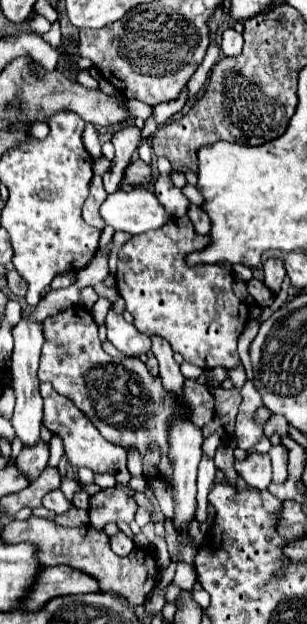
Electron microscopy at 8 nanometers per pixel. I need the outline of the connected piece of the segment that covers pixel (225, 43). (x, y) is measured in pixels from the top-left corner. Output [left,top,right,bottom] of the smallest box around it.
[222,28,242,56]

